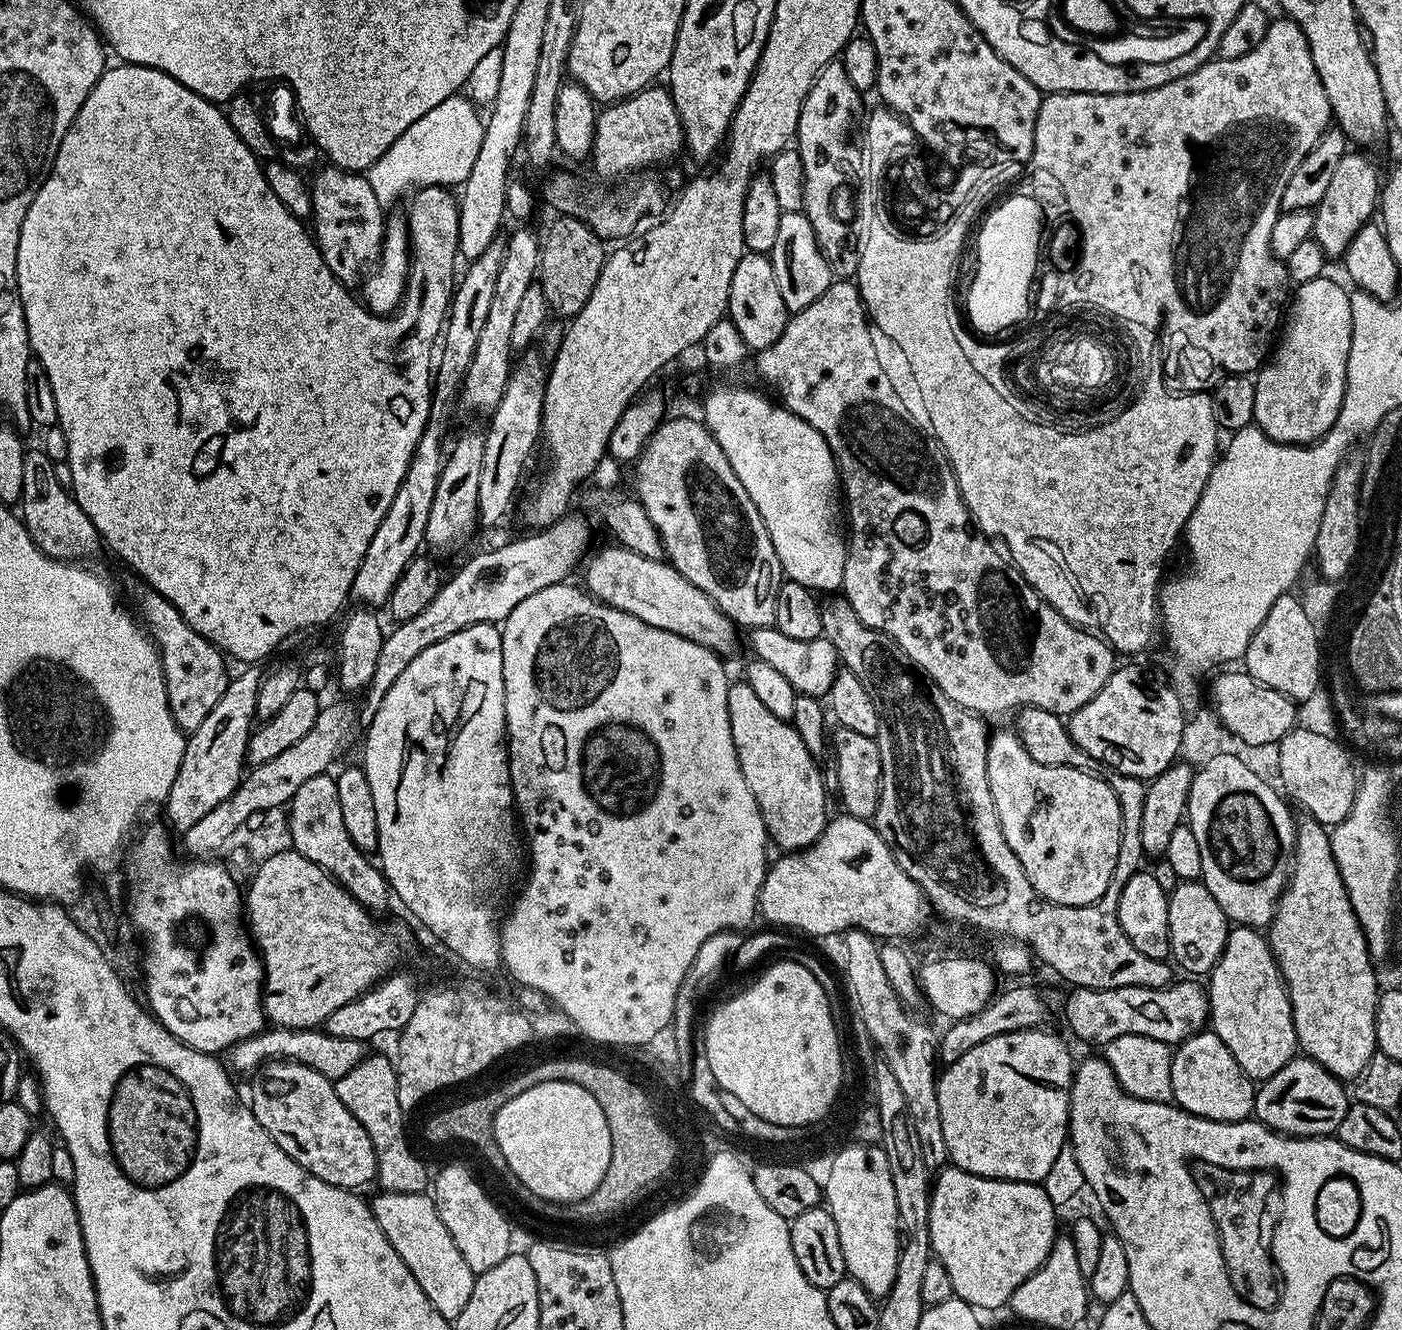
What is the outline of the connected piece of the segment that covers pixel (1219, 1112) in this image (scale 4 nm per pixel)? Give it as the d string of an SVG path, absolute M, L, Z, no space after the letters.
M1211 1030L1194 1034L1175 1045L1170 1066L1170 1086L1172 1087L1172 1100L1179 1107L1207 1120L1246 1120L1253 1115L1256 1107L1257 1085L1244 1073L1242 1066L1234 1062L1234 1054L1226 1050L1226 1042L1222 1042L1222 1038L1218 1038Z

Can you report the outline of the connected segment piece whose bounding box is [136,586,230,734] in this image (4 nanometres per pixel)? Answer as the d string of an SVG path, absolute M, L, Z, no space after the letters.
M140 586L136 596L140 599L139 615L142 617L143 627L160 654L168 705L174 714L174 722L186 734L192 733L209 717L229 684L230 673L224 665L225 653L202 638L202 634L195 632L186 618L182 618L182 614L178 614L178 610L162 594L147 586Z

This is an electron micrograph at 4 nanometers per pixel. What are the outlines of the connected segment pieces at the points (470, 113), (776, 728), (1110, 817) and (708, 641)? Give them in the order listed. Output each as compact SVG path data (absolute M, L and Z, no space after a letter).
M457 94L446 98L442 106L434 106L434 110L422 114L422 118L418 118L418 122L414 122L414 126L410 126L410 130L406 130L406 134L402 134L394 146L390 146L390 150L386 150L378 162L368 167L366 175L378 202L391 206L404 195L407 197L432 184L463 185L478 158L486 125L476 112L479 112L477 105L467 95Z
M732 682L729 683L728 686L730 734L734 734L734 746L738 754L738 762L742 766L742 778L746 778L746 786L750 786L750 794L754 794L754 802L758 802L758 810L764 819L764 829L768 832L768 839L775 847L777 844L778 847L784 848L780 850L787 850L788 852L798 852L801 848L810 848L812 844L816 843L816 840L822 834L825 824L827 824L830 819L830 812L827 812L829 793L824 787L824 773L821 765L816 765L819 764L817 757L813 756L812 751L806 746L806 742L802 742L802 738L798 734L798 730L795 726L789 721L778 718L774 714L770 714L770 710L766 710L764 703L758 699L758 694L754 694L754 690L750 690L750 686L747 682L739 683L740 684L736 684L736 682Z
M1004 728L1001 732L993 731L988 741L988 757L986 758L986 778L990 782L990 798L994 798L994 810L998 810L998 822L1002 826L1002 834L1006 838L1006 846L1014 850L1019 864L1026 874L1027 881L1034 887L1035 892L1044 900L1052 904L1068 905L1077 908L1080 905L1095 904L1100 900L1102 894L1108 889L1109 883L1115 876L1117 866L1118 850L1120 849L1120 803L1116 797L1115 787L1098 777L1092 776L1091 771L1082 768L1067 768L1066 766L1050 766L1039 764L1030 758L1024 741L1020 739L1015 731Z
M623 546L613 547L593 551L583 565L582 584L589 596L636 616L658 630L678 634L690 642L698 642L698 646L706 646L721 658L728 658L736 648L738 628L707 594L663 559L651 560Z

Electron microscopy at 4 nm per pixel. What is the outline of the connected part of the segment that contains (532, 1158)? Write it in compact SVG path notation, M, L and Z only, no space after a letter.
M542 1082L538 1086L530 1086L530 1090L522 1090L522 1094L518 1094L514 1098L510 1098L496 1111L496 1117L493 1119L492 1139L495 1140L495 1147L500 1149L505 1156L508 1170L513 1171L538 1198L552 1201L555 1204L565 1206L575 1204L577 1200L594 1194L598 1182L602 1182L602 1174L606 1174L606 1166L610 1166L610 1126L606 1126L606 1114L602 1114L602 1106L598 1106L594 1094L590 1094L590 1090L582 1090L582 1086L574 1086L574 1082Z

